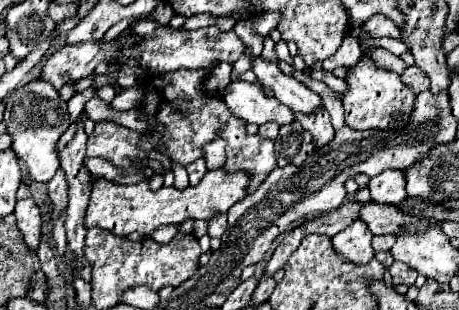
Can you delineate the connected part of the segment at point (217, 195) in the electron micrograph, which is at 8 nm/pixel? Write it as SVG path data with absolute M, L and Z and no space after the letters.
M210 170L198 186L188 186L186 190L162 186L152 192L148 180L140 180L136 184L116 184L106 178L94 178L90 188L90 202L84 218L84 226L104 228L118 236L128 236L130 232L140 232L142 236L150 236L156 228L164 224L178 224L188 218L204 218L210 220L214 212L222 214L232 204L244 198L248 188L248 176L244 172L222 172Z

